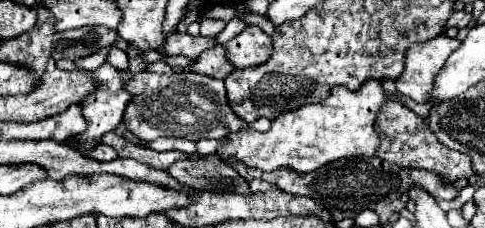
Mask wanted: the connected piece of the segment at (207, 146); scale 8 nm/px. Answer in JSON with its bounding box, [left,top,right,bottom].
[196,137,226,155]

